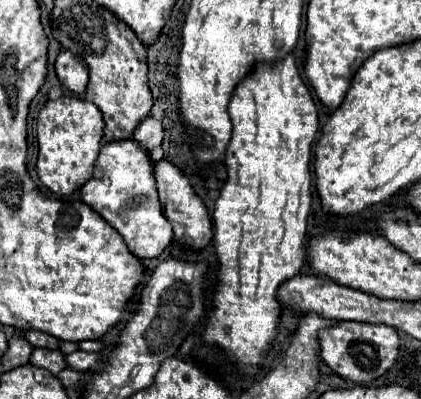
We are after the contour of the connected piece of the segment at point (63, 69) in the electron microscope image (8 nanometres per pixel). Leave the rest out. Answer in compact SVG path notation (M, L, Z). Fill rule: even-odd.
M60 52L54 63L56 74L70 92L83 95L88 81L88 68L83 60L72 52Z

